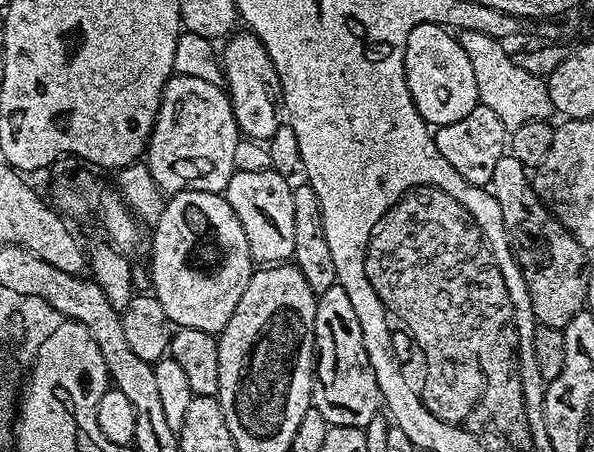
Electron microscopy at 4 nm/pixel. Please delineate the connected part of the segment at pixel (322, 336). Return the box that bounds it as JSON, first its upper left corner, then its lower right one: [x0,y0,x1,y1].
[312,284,383,429]

